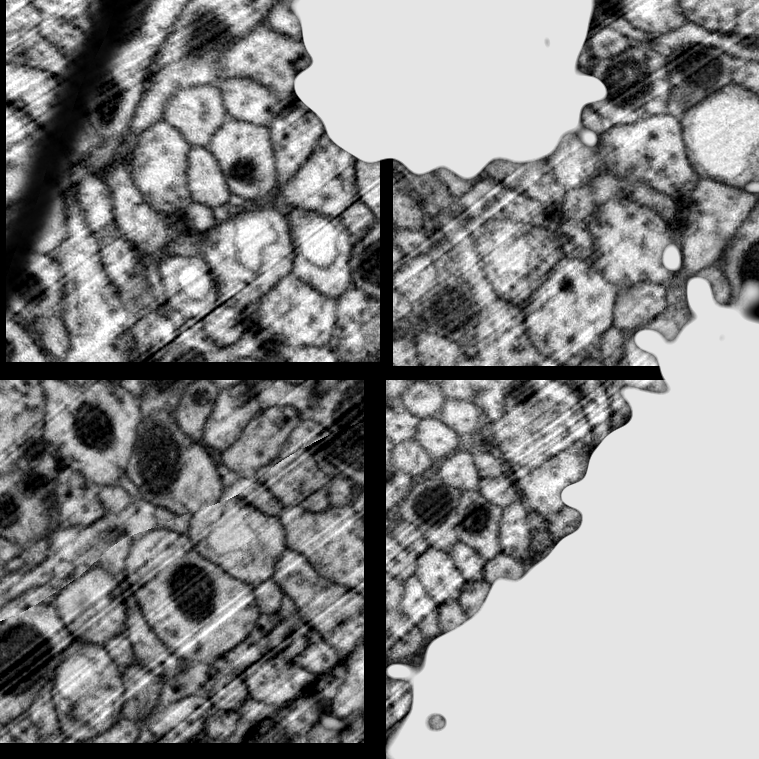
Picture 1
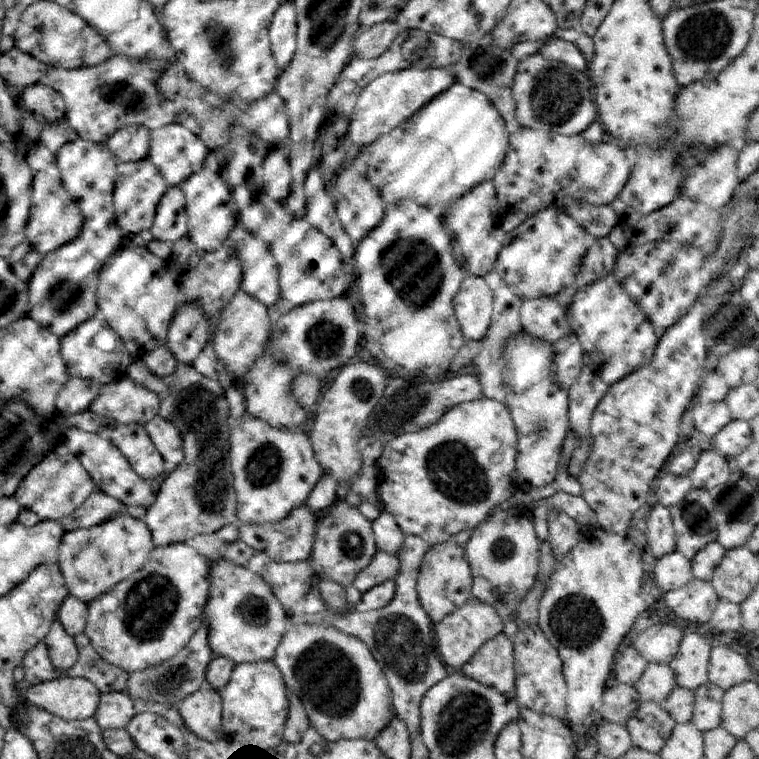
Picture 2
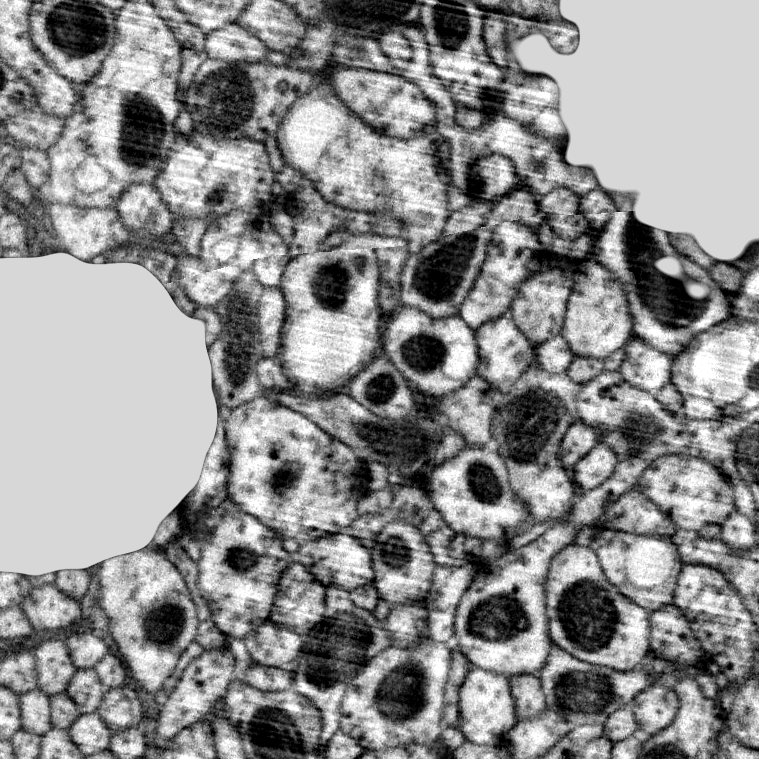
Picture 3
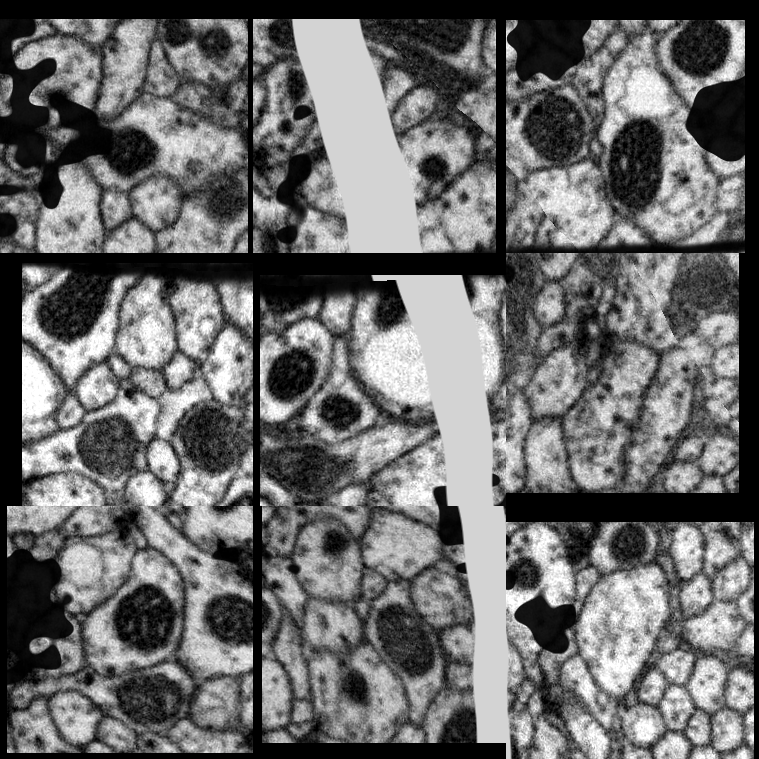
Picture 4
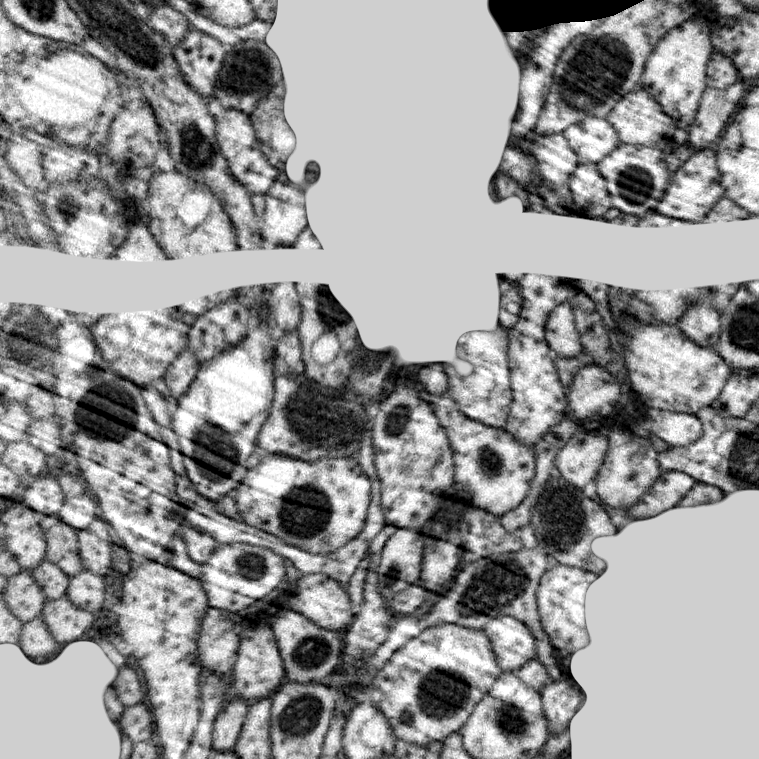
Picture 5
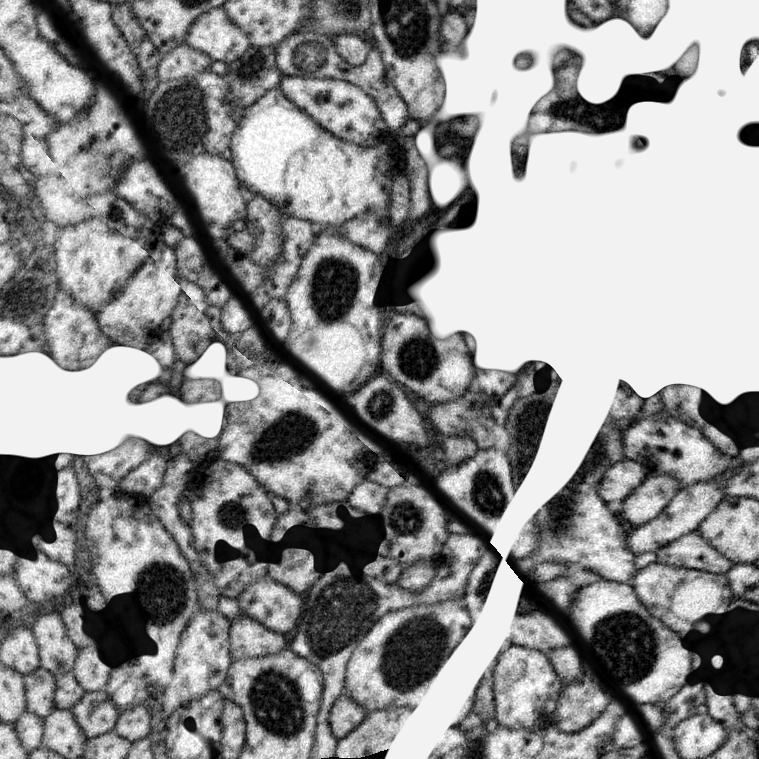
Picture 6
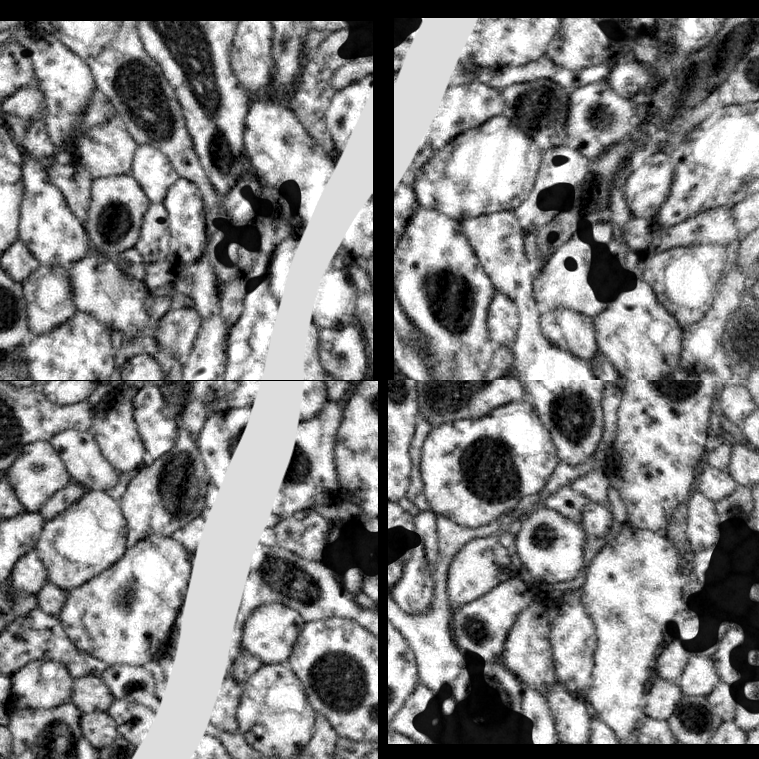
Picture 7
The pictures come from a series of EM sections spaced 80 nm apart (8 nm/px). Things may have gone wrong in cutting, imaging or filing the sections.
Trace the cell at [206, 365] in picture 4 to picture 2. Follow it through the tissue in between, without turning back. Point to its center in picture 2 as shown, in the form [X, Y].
[242, 331]

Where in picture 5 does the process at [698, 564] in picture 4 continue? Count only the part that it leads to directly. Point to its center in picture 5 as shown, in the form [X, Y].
[95, 543]

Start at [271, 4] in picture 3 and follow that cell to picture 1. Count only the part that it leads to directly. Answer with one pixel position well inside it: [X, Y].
[650, 6]

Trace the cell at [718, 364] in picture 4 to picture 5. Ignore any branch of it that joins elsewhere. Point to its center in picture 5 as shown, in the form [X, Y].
[9, 421]

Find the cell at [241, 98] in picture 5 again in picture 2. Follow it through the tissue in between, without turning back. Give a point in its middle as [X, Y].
[485, 68]

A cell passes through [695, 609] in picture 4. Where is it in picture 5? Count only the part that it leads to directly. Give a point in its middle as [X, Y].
[85, 591]

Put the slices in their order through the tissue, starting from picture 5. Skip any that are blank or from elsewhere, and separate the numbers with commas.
5, 7, 1, 2, 6, 3, 4

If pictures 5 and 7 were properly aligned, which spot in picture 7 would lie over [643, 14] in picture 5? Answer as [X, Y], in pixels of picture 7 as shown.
[99, 35]

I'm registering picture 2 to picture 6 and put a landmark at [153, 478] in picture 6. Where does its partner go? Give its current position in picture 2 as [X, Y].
[575, 517]

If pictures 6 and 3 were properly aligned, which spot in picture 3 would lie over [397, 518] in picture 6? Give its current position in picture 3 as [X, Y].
[385, 551]

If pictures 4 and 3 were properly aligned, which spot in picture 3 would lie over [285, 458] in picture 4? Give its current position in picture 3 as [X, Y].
[428, 430]

